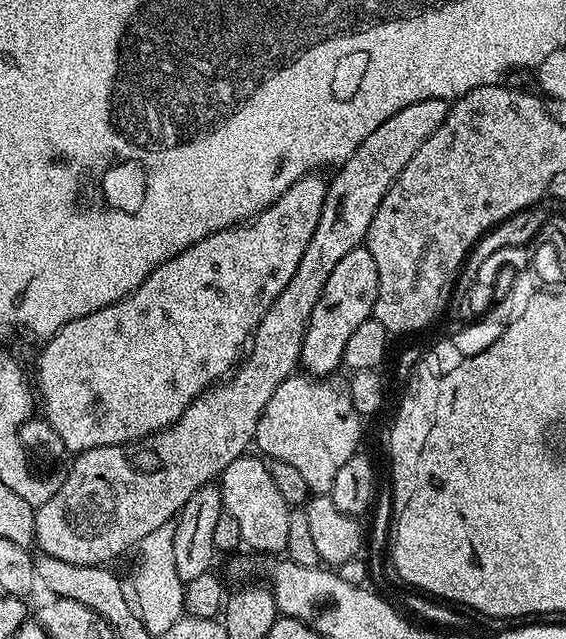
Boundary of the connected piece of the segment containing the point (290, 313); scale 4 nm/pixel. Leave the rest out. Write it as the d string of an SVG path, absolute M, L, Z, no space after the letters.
M427 99L398 109L394 117L382 121L354 149L345 163L339 164L337 175L328 183L314 237L290 285L282 289L253 331L246 358L235 372L236 378L232 383L226 381L209 387L178 421L158 434L143 441L79 452L54 497L35 508L34 543L43 554L83 567L111 564L111 559L131 547L133 550L154 530L163 530L193 493L217 480L221 472L249 450L261 413L274 390L297 370L310 315L314 313L314 305L318 305L318 297L322 297L322 289L326 289L330 273L334 273L334 265L367 240L370 221L374 221L382 197L386 197L398 173L406 169L406 161L422 149L422 141L446 121L449 106L447 99Z

